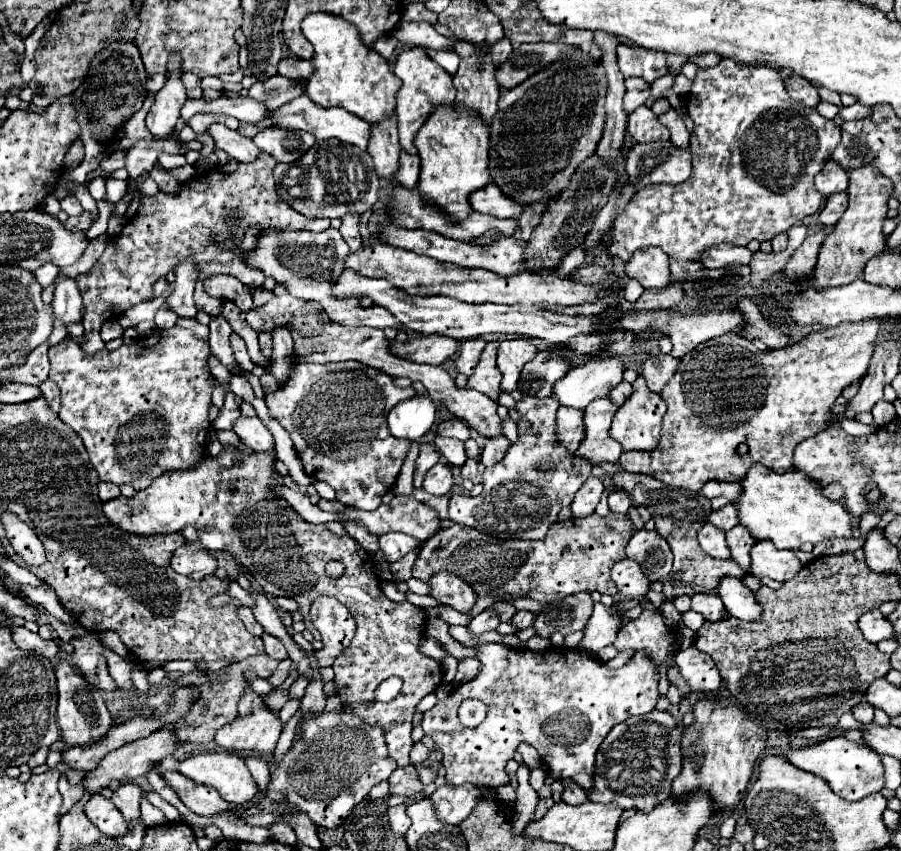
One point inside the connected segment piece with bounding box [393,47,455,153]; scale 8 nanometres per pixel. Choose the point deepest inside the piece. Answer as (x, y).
(426, 85)

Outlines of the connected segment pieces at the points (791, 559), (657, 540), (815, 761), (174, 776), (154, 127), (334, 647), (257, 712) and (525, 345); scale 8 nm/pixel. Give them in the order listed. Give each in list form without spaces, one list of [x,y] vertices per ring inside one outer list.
[[[757,541],[751,549],[751,575],[759,579],[775,579],[779,583],[789,581],[803,565],[793,551],[781,551],[771,541]]]
[[[637,531],[627,547],[625,547],[627,559],[633,559],[641,565],[643,573],[649,581],[665,581],[671,577],[671,563],[673,555],[663,537],[659,537],[655,531]]]
[[[833,737],[809,747],[789,749],[785,753],[785,759],[795,767],[825,779],[831,785],[831,789],[847,801],[859,801],[883,789],[883,765],[879,755],[869,747],[861,747],[857,743],[847,741],[845,737]]]
[[[163,771],[161,775],[165,777],[167,785],[171,785],[177,791],[181,801],[193,813],[205,815],[205,817],[215,817],[215,815],[221,815],[221,813],[229,811],[227,801],[223,801],[215,789],[205,787],[205,785],[197,785],[197,783],[189,781],[187,777],[183,777],[177,771]]]
[[[179,57],[169,59],[169,79],[163,85],[163,89],[157,93],[153,107],[147,113],[147,129],[153,133],[157,139],[167,139],[169,133],[173,131],[177,119],[179,119],[179,109],[183,107],[187,99],[187,91],[181,83],[181,65]]]
[[[317,597],[311,603],[311,623],[321,633],[323,649],[315,651],[319,667],[331,667],[335,657],[351,643],[355,621],[345,605],[333,597]]]
[[[257,707],[245,719],[237,717],[215,733],[215,743],[229,753],[273,753],[281,735],[281,721],[269,707]]]
[[[505,339],[497,351],[497,367],[503,375],[501,389],[513,391],[517,389],[519,373],[527,361],[537,355],[537,347],[527,339]]]

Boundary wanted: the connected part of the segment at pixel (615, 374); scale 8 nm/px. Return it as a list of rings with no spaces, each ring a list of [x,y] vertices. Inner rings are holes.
[[[617,357],[589,361],[581,367],[569,369],[567,375],[555,383],[551,397],[555,397],[559,405],[585,409],[595,397],[607,397],[621,381],[623,363]]]

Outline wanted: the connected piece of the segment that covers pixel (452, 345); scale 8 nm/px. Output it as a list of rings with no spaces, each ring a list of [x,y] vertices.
[[[421,335],[421,337],[415,337],[415,339],[407,339],[405,343],[395,339],[395,341],[389,343],[389,349],[397,357],[403,357],[403,359],[409,359],[409,361],[415,361],[415,363],[441,365],[445,359],[449,359],[457,351],[457,341],[451,339],[451,337],[443,337],[443,335]]]

